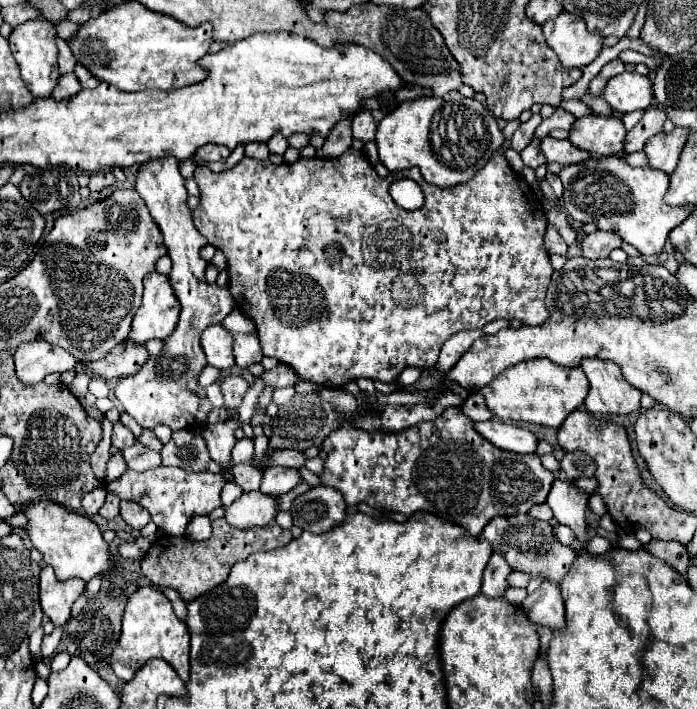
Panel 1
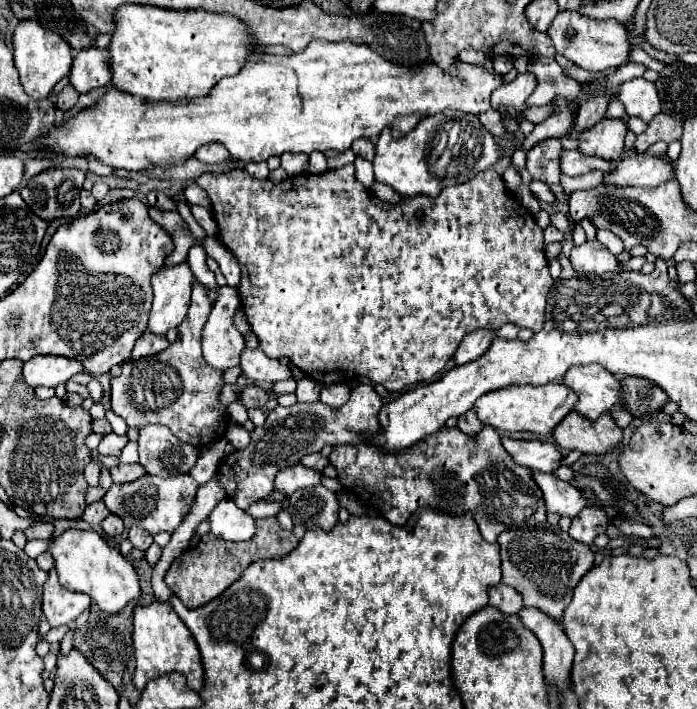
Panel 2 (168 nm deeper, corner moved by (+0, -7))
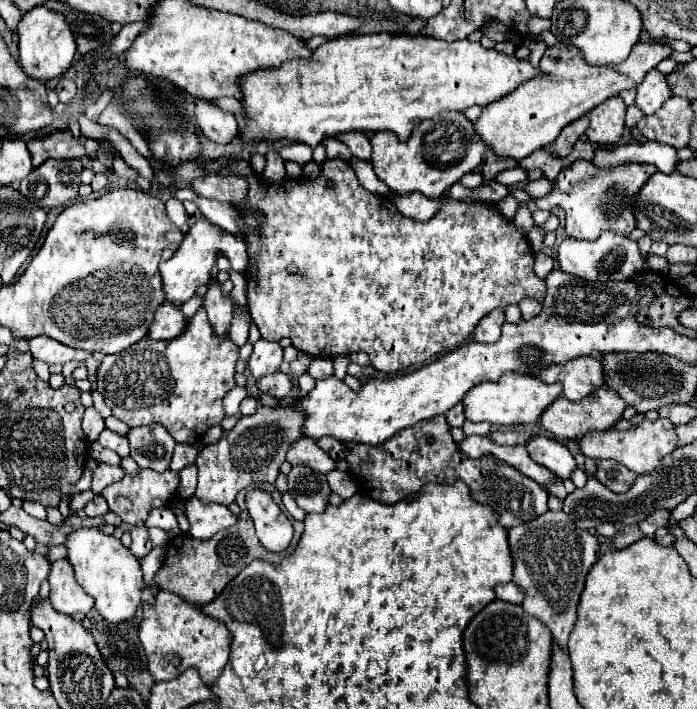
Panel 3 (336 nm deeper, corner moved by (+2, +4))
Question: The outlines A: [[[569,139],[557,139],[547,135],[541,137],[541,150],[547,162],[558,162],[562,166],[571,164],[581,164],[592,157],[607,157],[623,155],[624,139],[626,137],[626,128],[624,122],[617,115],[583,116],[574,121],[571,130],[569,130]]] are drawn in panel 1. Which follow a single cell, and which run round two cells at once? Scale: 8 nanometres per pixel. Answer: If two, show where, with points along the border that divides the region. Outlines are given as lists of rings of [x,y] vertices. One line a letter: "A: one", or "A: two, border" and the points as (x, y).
A: two, border (568, 139), (578, 148), (588, 151), (593, 156)

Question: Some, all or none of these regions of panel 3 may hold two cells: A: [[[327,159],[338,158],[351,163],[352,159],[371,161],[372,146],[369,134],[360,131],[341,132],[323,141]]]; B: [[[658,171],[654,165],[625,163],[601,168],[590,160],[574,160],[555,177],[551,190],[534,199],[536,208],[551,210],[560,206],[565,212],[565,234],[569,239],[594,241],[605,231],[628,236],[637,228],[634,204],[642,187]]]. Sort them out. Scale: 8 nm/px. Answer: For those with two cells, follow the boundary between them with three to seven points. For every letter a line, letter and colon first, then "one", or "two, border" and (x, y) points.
A: two, border (334, 137), (339, 139), (348, 148), (353, 158)
B: one

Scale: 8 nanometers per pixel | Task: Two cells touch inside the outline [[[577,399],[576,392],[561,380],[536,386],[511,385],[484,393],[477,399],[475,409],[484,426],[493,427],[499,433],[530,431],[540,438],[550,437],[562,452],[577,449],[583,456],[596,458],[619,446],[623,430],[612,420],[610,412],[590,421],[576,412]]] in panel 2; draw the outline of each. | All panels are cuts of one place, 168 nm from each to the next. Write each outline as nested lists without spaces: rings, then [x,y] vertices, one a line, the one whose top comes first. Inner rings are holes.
[[[561,380],[536,386],[511,385],[484,393],[477,399],[475,409],[484,426],[493,427],[499,433],[530,431],[540,438],[548,438],[566,415],[575,411],[577,399],[576,392]]]
[[[575,410],[555,427],[550,439],[562,452],[577,449],[583,456],[596,458],[619,446],[622,432],[610,412],[590,421]]]

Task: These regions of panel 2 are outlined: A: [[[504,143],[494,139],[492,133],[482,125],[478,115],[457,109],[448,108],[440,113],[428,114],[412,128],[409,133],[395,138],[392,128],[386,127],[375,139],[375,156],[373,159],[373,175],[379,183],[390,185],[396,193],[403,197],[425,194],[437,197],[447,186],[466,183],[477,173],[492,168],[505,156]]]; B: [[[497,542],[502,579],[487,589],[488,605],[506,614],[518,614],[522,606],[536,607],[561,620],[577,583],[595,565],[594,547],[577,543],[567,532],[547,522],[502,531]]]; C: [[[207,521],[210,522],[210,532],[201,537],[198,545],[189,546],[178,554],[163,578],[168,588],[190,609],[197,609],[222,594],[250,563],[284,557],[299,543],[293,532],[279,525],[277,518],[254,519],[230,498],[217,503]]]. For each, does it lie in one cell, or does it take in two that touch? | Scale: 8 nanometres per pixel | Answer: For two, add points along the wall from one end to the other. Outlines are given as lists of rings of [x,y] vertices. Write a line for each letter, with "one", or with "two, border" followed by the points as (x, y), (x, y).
A: one
B: two, border (501, 582), (509, 584), (521, 596), (523, 605)
C: two, border (257, 519), (256, 531), (246, 540), (224, 540), (210, 532)

